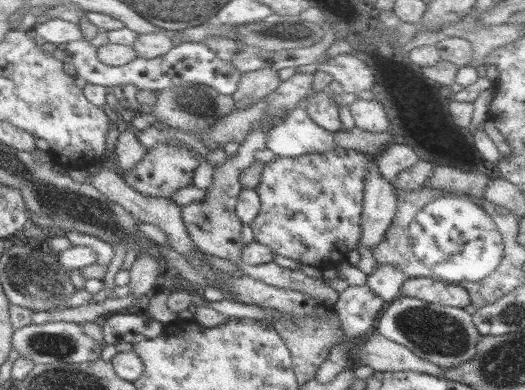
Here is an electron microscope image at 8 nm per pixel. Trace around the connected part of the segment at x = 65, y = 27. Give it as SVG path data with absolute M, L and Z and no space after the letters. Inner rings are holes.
M50 19L31 29L31 34L39 42L63 46L71 41L83 40L78 24L69 23L62 19Z

